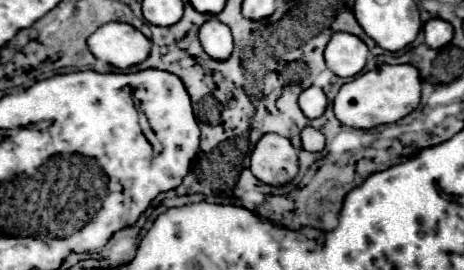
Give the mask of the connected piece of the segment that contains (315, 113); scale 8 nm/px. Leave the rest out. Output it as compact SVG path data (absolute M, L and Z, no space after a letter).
M308 87L300 93L300 109L308 119L316 119L326 111L328 99L320 87Z

